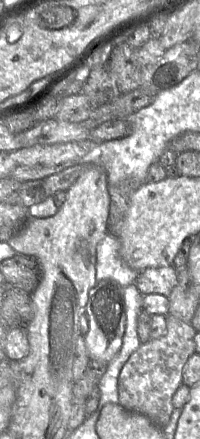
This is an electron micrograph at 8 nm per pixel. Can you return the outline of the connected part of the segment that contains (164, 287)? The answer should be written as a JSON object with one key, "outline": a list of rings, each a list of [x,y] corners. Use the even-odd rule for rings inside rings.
{"outline":[[[174,265],[166,267],[151,267],[139,272],[135,282],[140,293],[161,294],[169,296],[177,284],[178,269]]]}

